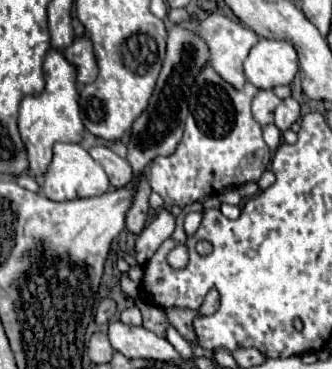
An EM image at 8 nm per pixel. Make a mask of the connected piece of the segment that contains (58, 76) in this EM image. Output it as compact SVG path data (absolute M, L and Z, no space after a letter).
M49 50L43 60L45 90L39 96L25 96L19 106L19 132L29 152L29 176L39 176L47 170L57 142L81 142L83 122L79 116L79 88L75 82L75 66L63 58L61 50Z

